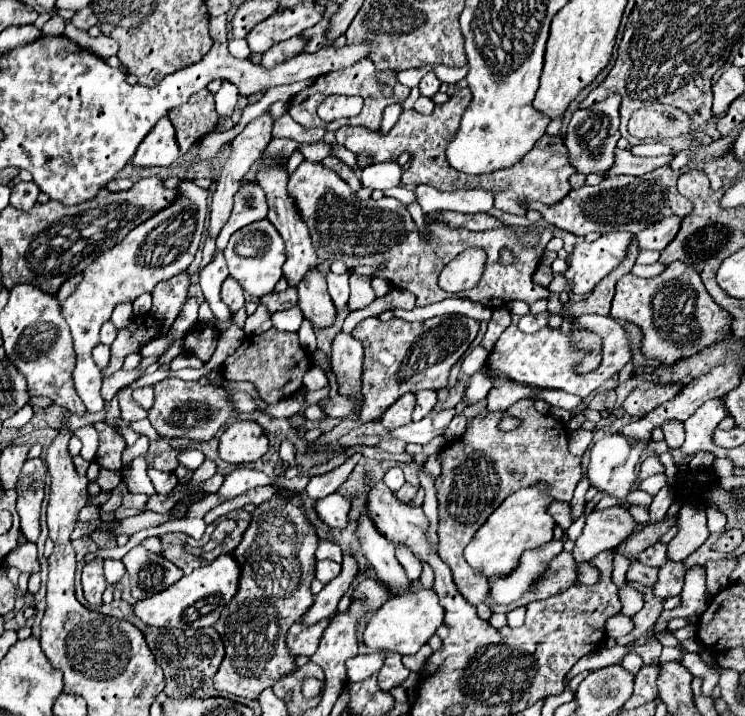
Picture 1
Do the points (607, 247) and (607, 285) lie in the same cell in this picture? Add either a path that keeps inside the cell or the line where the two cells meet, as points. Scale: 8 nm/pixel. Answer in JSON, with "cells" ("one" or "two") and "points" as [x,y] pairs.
{"cells":"two","points":[[589,294],[607,274],[610,274],[624,261],[630,241],[634,239]]}

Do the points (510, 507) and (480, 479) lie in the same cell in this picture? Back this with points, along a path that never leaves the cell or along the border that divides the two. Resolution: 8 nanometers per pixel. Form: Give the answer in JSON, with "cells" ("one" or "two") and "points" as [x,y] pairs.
{"cells":"two","points":[[469,544],[475,532],[482,526],[482,523],[486,522],[486,519],[493,514],[505,498],[514,494],[517,490],[542,485],[552,499]]}

